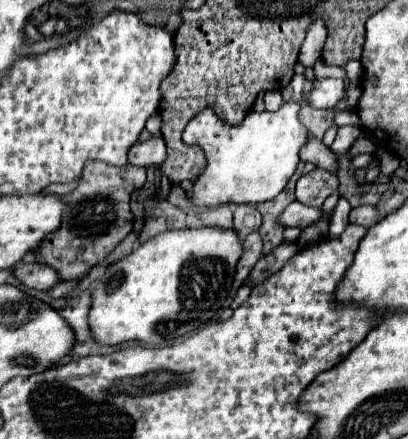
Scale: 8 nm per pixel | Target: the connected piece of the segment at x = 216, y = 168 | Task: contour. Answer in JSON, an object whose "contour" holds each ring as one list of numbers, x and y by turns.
{"contour":[[289,100,277,112,251,110,241,124,231,126,205,108,185,128,183,142,199,144,205,152,205,170,187,190,187,198,197,208,215,208,223,204,259,204,275,198,299,162,299,148,309,140,309,132,297,118,299,102]]}

